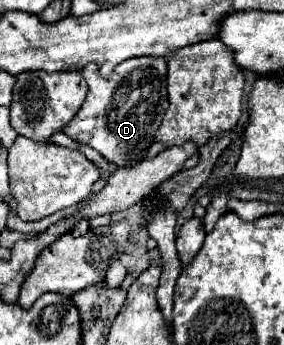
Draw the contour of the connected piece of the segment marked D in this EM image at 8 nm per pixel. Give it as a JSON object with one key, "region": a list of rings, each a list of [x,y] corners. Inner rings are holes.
{"region":[[[135,57],[129,59],[111,73],[109,79],[99,75],[95,63],[81,69],[89,93],[73,121],[63,128],[71,139],[85,143],[99,151],[107,161],[115,165],[133,165],[133,159],[141,155],[151,143],[161,125],[163,113],[169,107],[167,101],[167,59],[165,57]]]}

